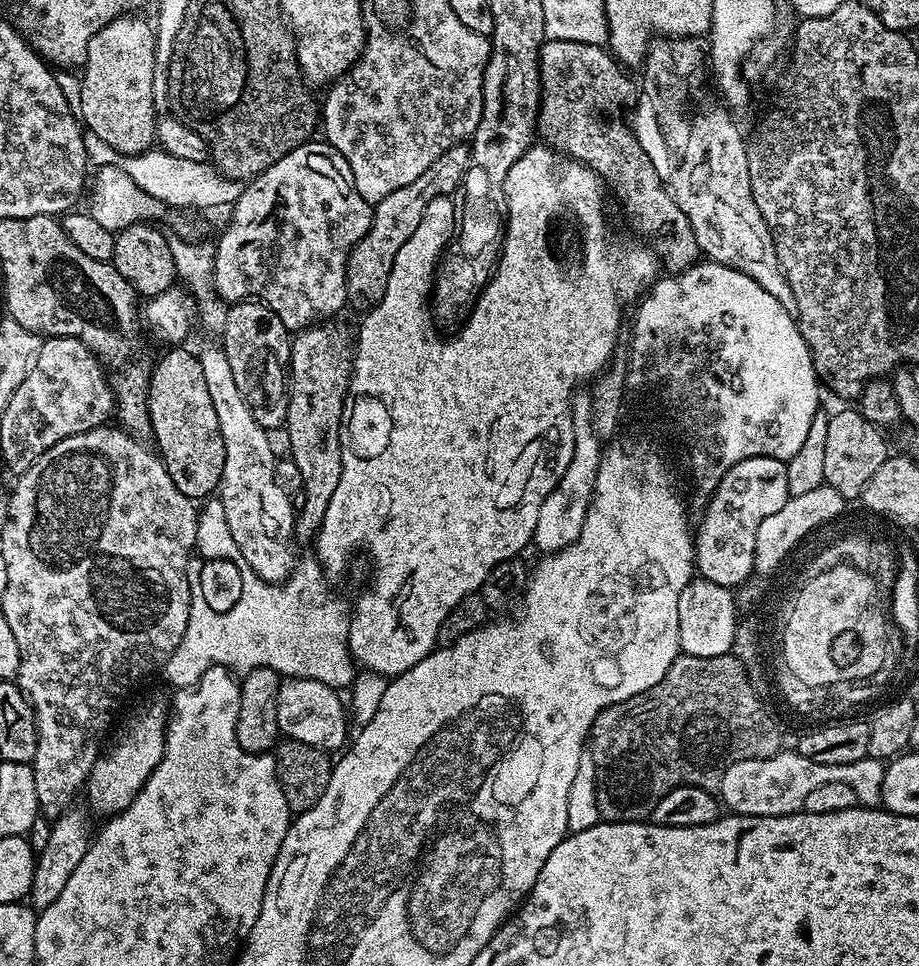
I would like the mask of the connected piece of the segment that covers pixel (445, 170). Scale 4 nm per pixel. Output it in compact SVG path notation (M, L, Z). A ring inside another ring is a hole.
M461 142L446 150L435 159L430 166L419 171L410 186L404 186L379 200L373 207L371 228L352 248L347 262L347 288L349 295L356 296L362 286L383 286L388 284L390 270L393 269L395 254L402 248L403 243L414 234L422 220L426 205L434 198L451 197L464 183L464 176L468 172L470 163L470 148L467 143Z

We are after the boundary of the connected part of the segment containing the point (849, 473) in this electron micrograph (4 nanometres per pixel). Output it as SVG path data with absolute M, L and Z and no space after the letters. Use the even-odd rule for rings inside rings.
M858 410L832 412L826 426L826 474L824 483L846 498L859 497L874 470L890 455L885 433L871 424Z

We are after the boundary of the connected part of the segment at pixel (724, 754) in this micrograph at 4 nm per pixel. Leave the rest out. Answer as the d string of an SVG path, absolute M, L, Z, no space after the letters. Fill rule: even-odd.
M685 659L676 663L664 683L629 700L604 708L592 723L590 755L596 771L598 810L605 821L621 824L651 817L654 806L678 786L698 786L715 793L722 774L734 762L770 758L776 748L776 729L753 700L740 667L732 660Z

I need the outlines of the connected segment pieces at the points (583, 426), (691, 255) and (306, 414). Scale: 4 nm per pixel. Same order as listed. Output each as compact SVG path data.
M577 391L572 398L572 425L574 426L574 454L570 454L566 474L558 478L558 486L546 494L546 502L538 510L538 526L534 526L532 544L541 548L544 554L559 554L567 544L573 544L582 534L582 522L586 522L586 512L594 494L594 482L600 475L598 466L602 459L602 441L594 430L590 418L591 395L587 391Z
M545 39L540 48L540 119L538 136L553 149L567 154L594 169L605 181L609 189L616 191L632 224L641 232L643 243L656 254L663 271L668 274L684 272L701 259L702 253L694 238L694 230L678 210L678 202L666 189L662 178L658 178L658 170L654 170L654 162L650 162L650 154L644 149L639 139L632 137L632 132L620 120L603 120L596 112L616 112L632 96L632 80L624 72L619 60L607 47L586 42L566 42L565 40Z
M313 326L306 328L303 331L297 333L292 339L291 348L291 362L288 366L289 382L288 382L288 418L286 421L286 429L288 428L288 448L290 451L290 459L297 464L298 468L302 472L302 482L304 488L302 491L304 500L304 520L302 516L302 524L309 528L309 530L315 530L320 527L322 518L324 517L324 511L326 506L330 506L330 494L334 494L334 489L338 486L338 478L342 474L342 450L340 449L340 429L342 427L342 421L346 415L346 397L348 395L348 381L350 379L350 368L346 363L342 364L341 358L338 356L338 350L334 342L334 338L330 331L324 329L324 326Z

